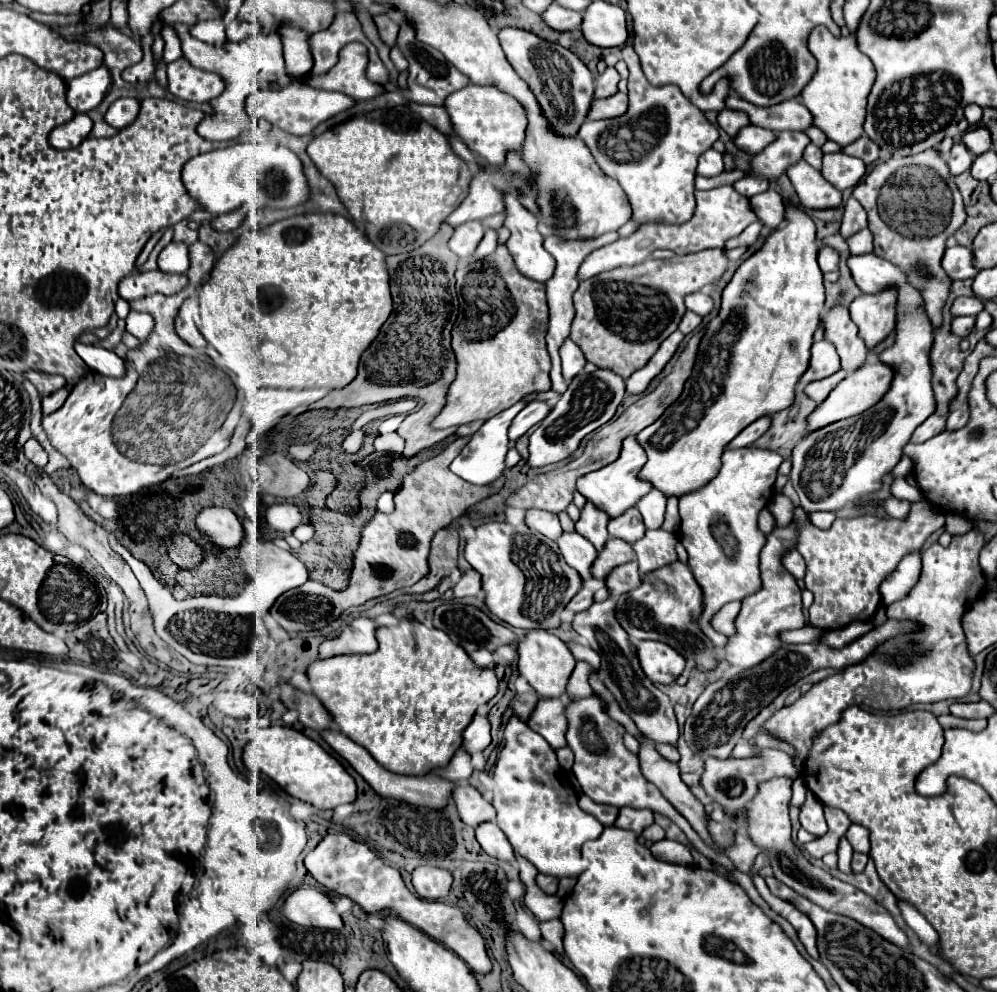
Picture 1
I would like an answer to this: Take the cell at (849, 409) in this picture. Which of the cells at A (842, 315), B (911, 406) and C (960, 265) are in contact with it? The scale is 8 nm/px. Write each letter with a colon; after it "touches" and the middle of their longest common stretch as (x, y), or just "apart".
A: touches (858, 368)
B: touches (869, 407)
C: apart

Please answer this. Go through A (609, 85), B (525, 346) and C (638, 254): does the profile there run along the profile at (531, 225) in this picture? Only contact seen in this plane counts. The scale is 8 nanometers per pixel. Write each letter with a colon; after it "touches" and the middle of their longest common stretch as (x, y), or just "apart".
A: apart
B: touches (519, 270)
C: apart

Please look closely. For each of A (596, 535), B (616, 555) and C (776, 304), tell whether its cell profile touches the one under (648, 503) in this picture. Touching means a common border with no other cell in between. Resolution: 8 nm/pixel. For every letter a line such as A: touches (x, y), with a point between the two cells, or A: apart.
A: apart
B: apart
C: touches (660, 491)

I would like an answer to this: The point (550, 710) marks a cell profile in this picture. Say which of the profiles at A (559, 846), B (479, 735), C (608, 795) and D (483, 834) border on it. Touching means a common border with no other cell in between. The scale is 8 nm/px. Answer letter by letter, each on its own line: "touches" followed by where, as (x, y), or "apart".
A: touches (540, 735)
B: apart
C: touches (567, 724)
D: apart

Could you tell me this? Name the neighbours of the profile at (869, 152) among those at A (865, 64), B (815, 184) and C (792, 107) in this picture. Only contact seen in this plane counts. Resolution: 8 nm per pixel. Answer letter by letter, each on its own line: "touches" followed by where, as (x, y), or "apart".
A: touches (853, 141)
B: apart
C: apart

